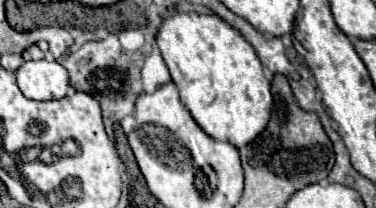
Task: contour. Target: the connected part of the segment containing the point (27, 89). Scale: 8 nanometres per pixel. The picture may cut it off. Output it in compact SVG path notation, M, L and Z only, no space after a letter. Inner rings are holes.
M28 60L16 70L18 88L32 100L56 100L68 94L68 72L56 60Z

